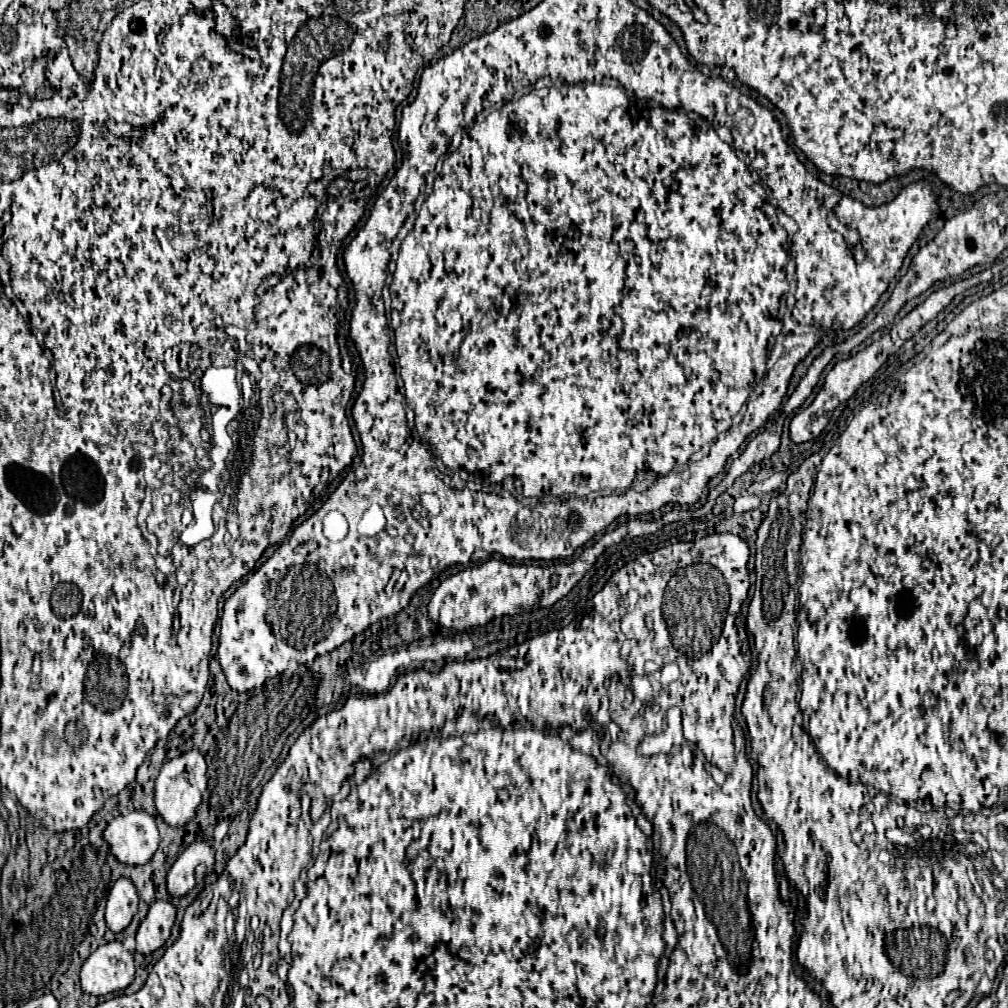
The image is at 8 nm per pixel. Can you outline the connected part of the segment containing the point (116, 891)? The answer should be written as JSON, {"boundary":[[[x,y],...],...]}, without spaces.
{"boundary":[[[119,878],[107,894],[105,922],[113,932],[123,932],[137,912],[137,890],[129,878]]]}

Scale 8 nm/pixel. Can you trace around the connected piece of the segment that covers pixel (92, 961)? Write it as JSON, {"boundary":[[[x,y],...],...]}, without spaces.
{"boundary":[[[113,940],[99,946],[81,968],[81,988],[93,996],[125,990],[135,976],[133,954]]]}

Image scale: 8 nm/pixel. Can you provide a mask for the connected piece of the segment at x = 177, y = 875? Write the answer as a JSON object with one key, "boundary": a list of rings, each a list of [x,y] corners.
{"boundary":[[[197,840],[185,848],[185,852],[175,860],[167,872],[167,892],[173,898],[185,896],[195,888],[207,874],[213,872],[215,856],[213,848],[205,840]]]}

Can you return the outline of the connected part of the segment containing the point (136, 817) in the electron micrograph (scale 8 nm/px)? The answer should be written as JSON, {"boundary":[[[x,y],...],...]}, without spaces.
{"boundary":[[[143,810],[111,818],[103,830],[109,852],[123,864],[147,864],[159,846],[159,832],[153,816]]]}

